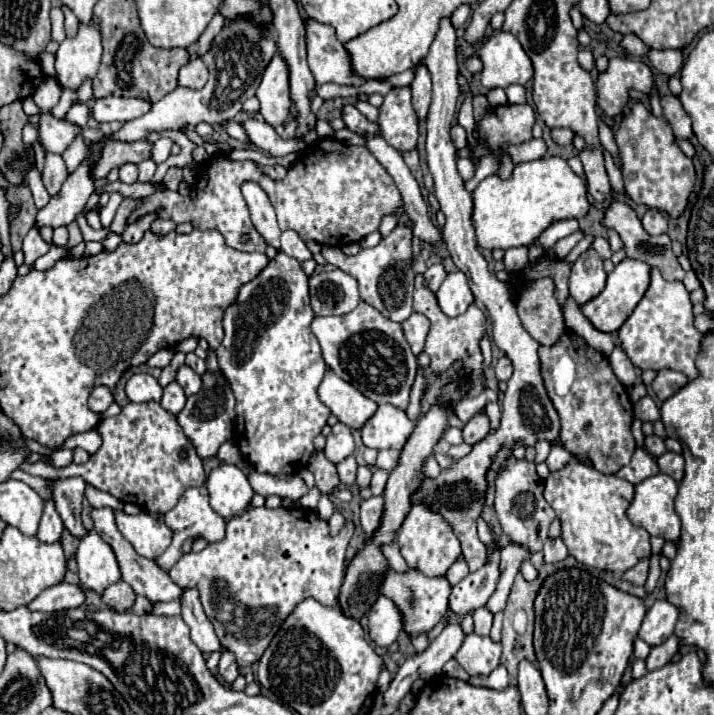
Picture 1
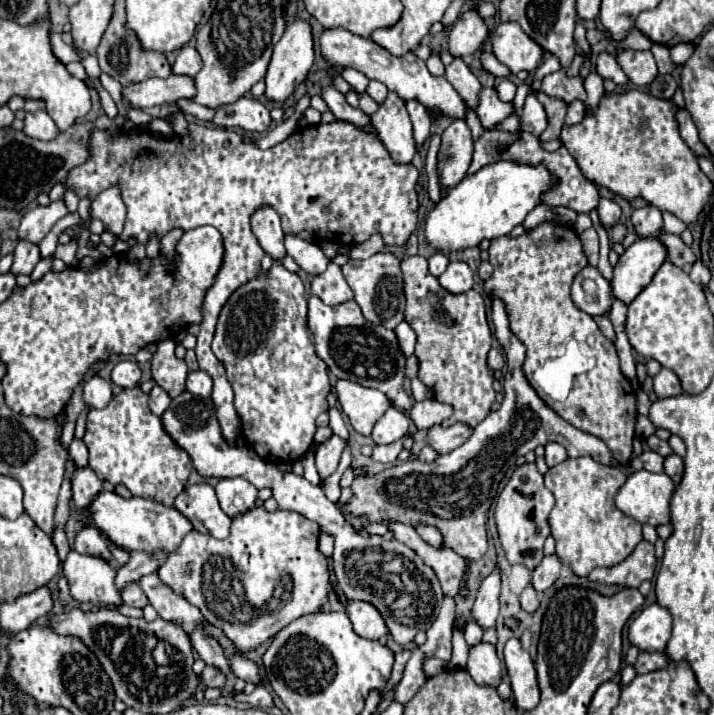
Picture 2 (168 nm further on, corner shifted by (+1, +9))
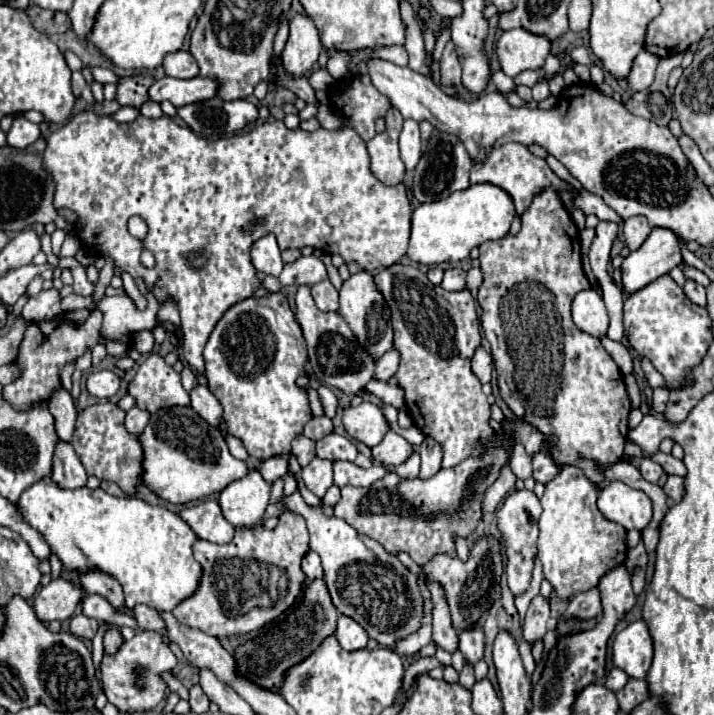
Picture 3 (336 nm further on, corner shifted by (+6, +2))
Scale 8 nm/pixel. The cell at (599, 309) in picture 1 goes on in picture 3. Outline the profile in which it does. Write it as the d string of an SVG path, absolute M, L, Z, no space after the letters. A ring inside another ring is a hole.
M653 228L641 248L631 252L621 266L623 292L633 294L681 262L679 238L665 228Z

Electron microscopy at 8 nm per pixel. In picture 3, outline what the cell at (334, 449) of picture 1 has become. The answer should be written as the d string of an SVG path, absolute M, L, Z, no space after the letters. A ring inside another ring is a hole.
M313 458L311 464L303 468L303 482L313 494L323 498L327 488L333 484L333 462L323 458Z

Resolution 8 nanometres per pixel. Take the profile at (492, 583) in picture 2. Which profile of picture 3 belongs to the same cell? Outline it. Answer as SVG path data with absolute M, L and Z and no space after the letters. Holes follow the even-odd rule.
M477 622L477 626L473 626L473 630L463 630L459 634L459 650L463 652L465 660L469 660L471 664L475 664L479 658L483 658L485 634L481 630L481 622Z

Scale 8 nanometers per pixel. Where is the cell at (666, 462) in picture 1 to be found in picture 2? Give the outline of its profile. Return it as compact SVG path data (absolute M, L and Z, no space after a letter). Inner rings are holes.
M678 455L666 457L666 461L664 461L664 473L678 485L680 479L682 479L682 473L684 473L684 461L682 461L682 457L678 457Z

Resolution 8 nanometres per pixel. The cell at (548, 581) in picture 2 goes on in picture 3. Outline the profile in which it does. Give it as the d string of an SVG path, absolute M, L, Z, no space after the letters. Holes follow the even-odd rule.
M537 594L529 604L529 610L525 616L525 628L523 628L523 636L527 638L529 644L533 644L533 640L537 638L543 638L547 630L547 622L549 622L549 600Z

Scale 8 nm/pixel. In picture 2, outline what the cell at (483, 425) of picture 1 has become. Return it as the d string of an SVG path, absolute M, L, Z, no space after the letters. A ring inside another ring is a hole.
M454 423L452 427L444 429L440 425L434 425L426 433L426 443L432 447L438 455L446 455L460 447L470 437L470 427L462 427L462 423Z

